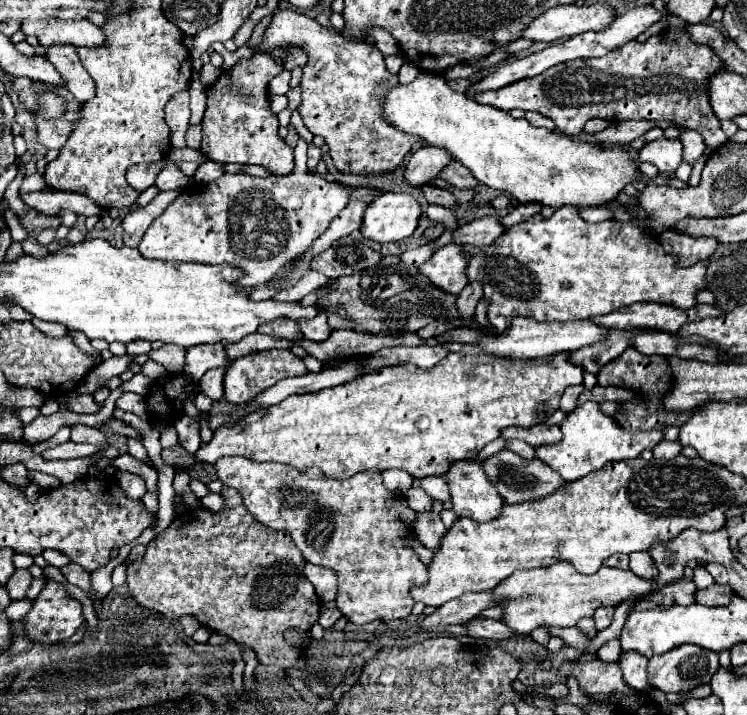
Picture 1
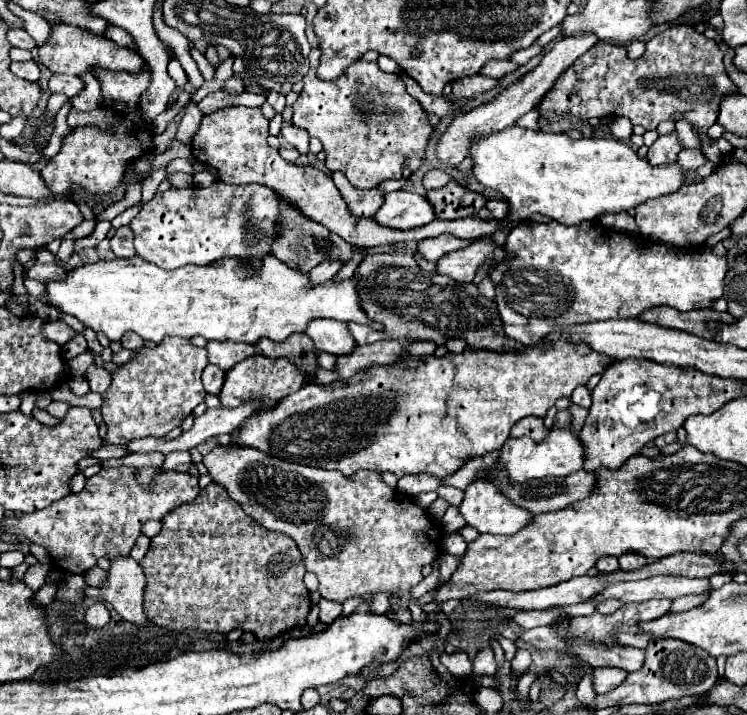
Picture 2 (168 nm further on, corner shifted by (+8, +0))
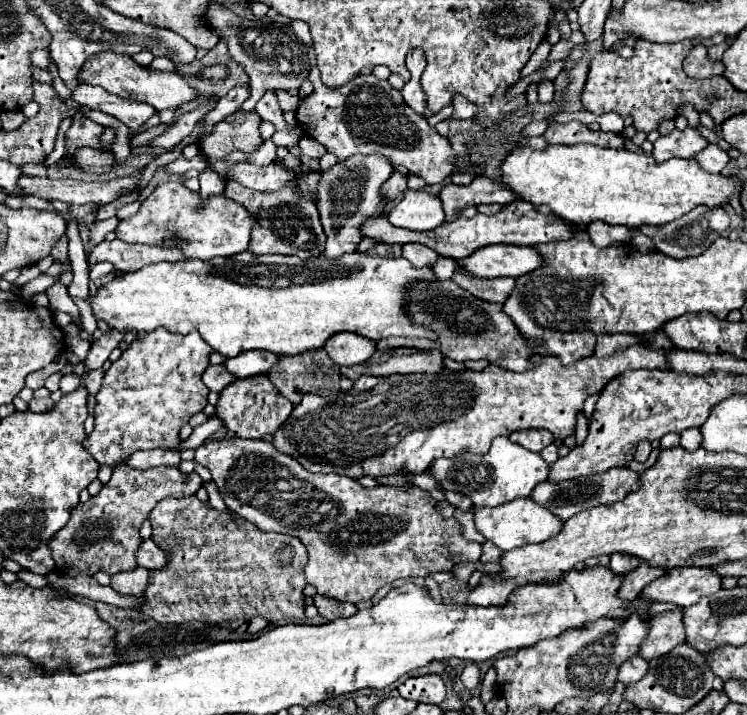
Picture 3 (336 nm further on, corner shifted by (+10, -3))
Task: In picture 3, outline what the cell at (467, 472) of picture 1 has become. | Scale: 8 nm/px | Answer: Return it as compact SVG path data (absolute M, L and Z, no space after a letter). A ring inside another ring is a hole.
M520 497L510 503L502 503L498 507L486 507L486 509L474 509L476 511L476 527L478 531L492 541L502 551L512 551L516 547L528 545L528 543L544 543L560 533L564 521L556 517L552 511L544 509L542 505L534 503L530 497Z

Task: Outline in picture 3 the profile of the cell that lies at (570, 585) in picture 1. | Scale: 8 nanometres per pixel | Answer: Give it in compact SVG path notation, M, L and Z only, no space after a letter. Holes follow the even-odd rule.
M674 567L662 579L656 579L642 591L642 597L654 601L672 601L680 607L698 603L700 597L712 595L722 587L722 577L712 567Z

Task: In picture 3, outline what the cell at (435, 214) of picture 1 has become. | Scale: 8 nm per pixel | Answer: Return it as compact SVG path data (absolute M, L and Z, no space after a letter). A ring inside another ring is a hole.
M442 257L438 258L438 261L433 266L434 274L439 280L447 280L452 277L455 269L455 262L452 258Z

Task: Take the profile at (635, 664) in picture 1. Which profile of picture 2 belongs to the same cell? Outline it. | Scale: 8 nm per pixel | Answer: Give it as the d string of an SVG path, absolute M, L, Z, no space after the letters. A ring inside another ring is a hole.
M596 668L594 670L594 690L596 694L604 694L610 692L612 688L620 686L626 680L628 672L624 672L622 668Z

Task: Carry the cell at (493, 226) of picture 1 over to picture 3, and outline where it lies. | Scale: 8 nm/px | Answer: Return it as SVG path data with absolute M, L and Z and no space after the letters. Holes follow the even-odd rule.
M406 243L406 245L402 247L402 255L404 255L410 263L414 263L416 267L422 267L422 265L426 265L426 263L436 263L436 259L438 259L438 253L436 253L436 251L430 251L428 247L416 245L416 243Z

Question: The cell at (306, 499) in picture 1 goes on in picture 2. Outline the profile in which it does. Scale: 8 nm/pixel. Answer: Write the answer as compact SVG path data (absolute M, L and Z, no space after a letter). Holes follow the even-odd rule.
M216 446L208 456L204 456L202 464L208 468L212 480L222 484L230 498L236 500L260 526L266 530L284 532L296 542L300 554L304 556L306 570L318 576L320 594L326 600L342 604L354 596L386 592L390 598L398 598L402 608L408 608L412 598L410 590L422 580L422 566L430 564L442 552L442 528L424 518L422 510L414 506L412 498L388 488L380 472L358 470L348 478L338 470L302 466L274 456L264 456L264 452L256 452L254 448L236 446Z

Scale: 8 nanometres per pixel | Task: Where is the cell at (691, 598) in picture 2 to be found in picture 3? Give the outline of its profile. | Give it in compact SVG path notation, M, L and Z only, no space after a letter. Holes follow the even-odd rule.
M668 611L654 615L650 619L650 631L646 639L640 643L638 655L646 661L652 661L660 655L670 653L676 645L684 643L684 625L682 625L682 611Z

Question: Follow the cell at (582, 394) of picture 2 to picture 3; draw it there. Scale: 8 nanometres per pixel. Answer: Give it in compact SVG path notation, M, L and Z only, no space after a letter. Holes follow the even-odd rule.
M578 413L577 415L577 425L576 425L576 444L580 445L584 442L588 435L588 419L585 417L584 413Z

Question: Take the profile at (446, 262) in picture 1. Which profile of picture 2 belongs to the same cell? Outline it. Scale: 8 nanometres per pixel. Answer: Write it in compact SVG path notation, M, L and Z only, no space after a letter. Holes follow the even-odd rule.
M482 238L478 242L472 242L468 248L456 250L456 252L448 252L444 254L438 262L436 262L436 272L450 276L456 282L468 284L474 280L474 274L478 270L478 266L492 258L494 264L498 264L500 260L504 260L508 254L504 252L504 248L494 246L488 238Z

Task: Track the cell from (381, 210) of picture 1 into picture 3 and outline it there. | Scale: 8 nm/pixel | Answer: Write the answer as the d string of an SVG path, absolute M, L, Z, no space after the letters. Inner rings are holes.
M408 189L398 205L392 207L388 221L410 231L430 231L444 223L442 201L426 191Z

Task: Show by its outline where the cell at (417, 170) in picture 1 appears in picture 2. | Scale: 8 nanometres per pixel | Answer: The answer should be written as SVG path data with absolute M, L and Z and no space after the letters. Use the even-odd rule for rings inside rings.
M566 36L566 38L562 38L560 42L554 44L554 48L550 52L544 54L542 62L534 70L526 72L522 78L518 78L514 84L510 84L506 90L502 90L494 100L454 118L454 122L448 126L448 130L442 134L442 138L436 144L438 160L446 166L458 166L468 156L468 138L472 138L474 134L490 134L490 132L496 132L496 130L516 124L516 120L522 114L530 112L540 102L540 96L544 96L544 92L548 92L548 88L552 88L556 76L560 76L560 72L564 72L578 56L588 52L596 42L598 42L596 36Z

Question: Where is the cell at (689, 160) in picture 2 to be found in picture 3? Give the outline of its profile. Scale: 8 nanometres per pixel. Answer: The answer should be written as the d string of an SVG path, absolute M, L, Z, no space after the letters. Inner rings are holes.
M708 145L700 155L698 155L698 163L712 173L720 173L724 171L724 167L728 165L730 155L726 151L722 151L718 145Z

